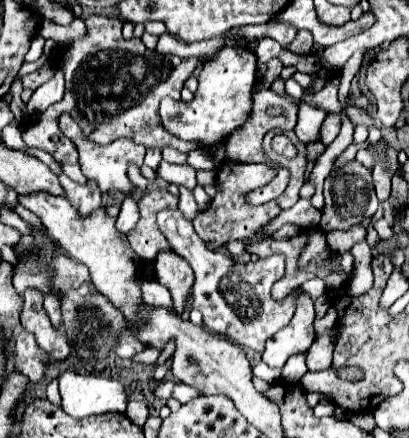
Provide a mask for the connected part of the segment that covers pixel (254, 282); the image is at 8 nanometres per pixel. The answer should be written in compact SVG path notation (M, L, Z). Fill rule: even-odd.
M178 210L158 212L158 228L170 242L172 250L178 252L178 256L184 258L196 274L196 282L192 286L192 308L202 312L204 328L238 346L262 354L266 340L286 326L294 314L294 300L290 296L284 300L270 298L272 284L284 274L284 256L278 254L264 260L238 264L222 252L208 250L194 232L192 224Z

